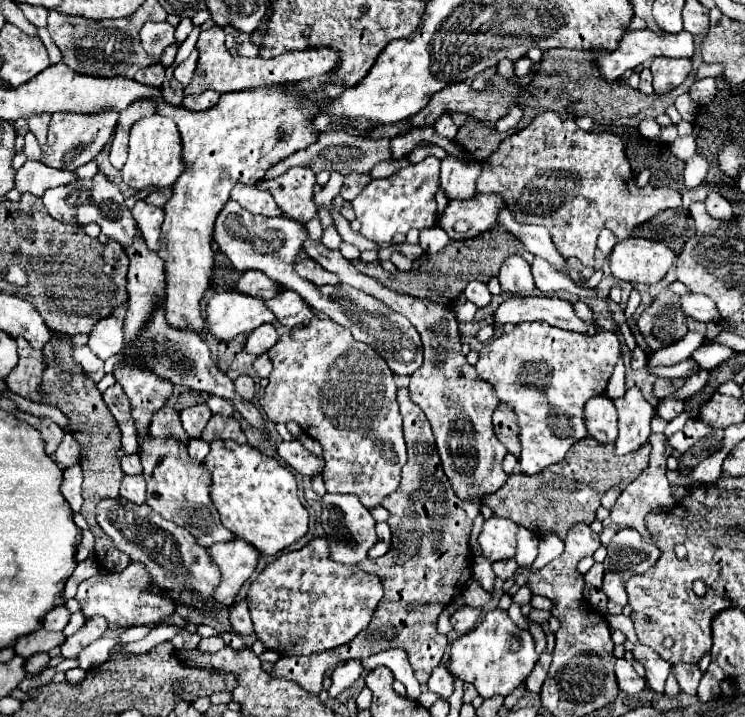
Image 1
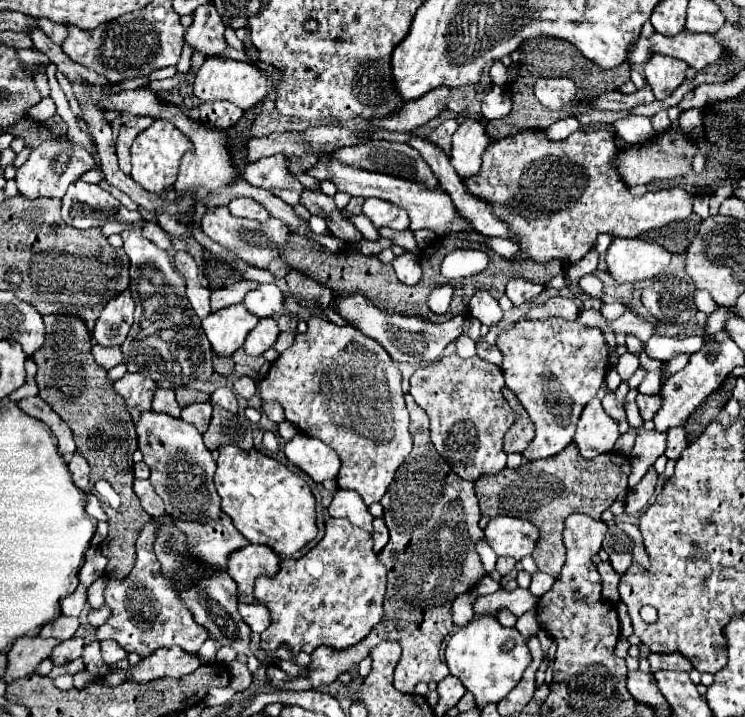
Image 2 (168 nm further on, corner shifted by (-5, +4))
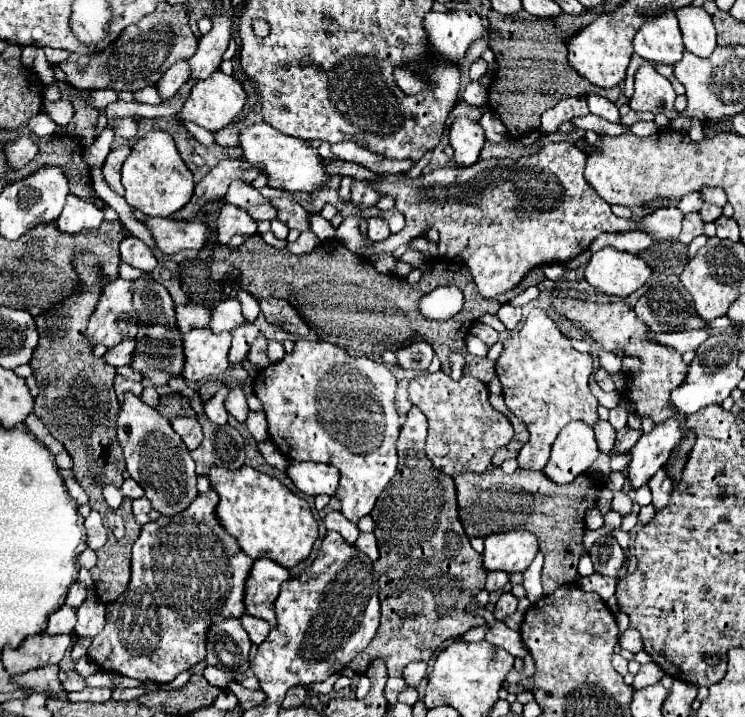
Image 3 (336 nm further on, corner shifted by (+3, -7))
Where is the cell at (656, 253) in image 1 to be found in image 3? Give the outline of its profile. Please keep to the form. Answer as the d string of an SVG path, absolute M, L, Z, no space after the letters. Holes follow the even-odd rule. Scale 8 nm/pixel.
M602 248L592 254L586 264L584 278L590 286L604 294L626 298L636 292L652 274L652 268L634 254Z

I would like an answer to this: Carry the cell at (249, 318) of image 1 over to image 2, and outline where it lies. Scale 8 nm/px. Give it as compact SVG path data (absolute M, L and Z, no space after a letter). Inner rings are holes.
M242 305L220 309L202 319L202 329L216 357L232 357L244 343L246 335L256 327L258 317L250 317Z

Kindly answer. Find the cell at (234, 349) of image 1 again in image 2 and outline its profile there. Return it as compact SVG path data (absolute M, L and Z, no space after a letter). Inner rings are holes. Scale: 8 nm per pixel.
M214 359L214 373L218 375L232 375L234 371L234 361L232 359Z

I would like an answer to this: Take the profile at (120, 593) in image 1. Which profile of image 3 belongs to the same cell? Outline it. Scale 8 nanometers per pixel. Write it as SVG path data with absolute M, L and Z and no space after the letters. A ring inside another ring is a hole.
M208 490L200 494L182 514L174 518L158 518L142 526L138 540L132 546L132 578L126 592L112 604L108 604L106 628L100 632L90 648L88 658L102 670L118 672L136 680L170 682L180 672L192 668L206 658L206 632L212 622L244 614L244 580L252 566L252 558L246 556L236 540L226 534L214 516L218 494Z

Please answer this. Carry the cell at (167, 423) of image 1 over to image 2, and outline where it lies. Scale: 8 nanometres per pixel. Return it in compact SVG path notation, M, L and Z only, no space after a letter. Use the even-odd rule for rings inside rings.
M160 385L156 389L154 401L152 401L152 409L158 413L170 413L174 417L180 417L180 405L174 399L174 389Z

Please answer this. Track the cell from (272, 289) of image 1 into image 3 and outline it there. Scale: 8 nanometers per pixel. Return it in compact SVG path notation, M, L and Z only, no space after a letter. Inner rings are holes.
M176 304L176 322L180 332L190 332L192 328L206 328L210 324L210 306L202 304Z

